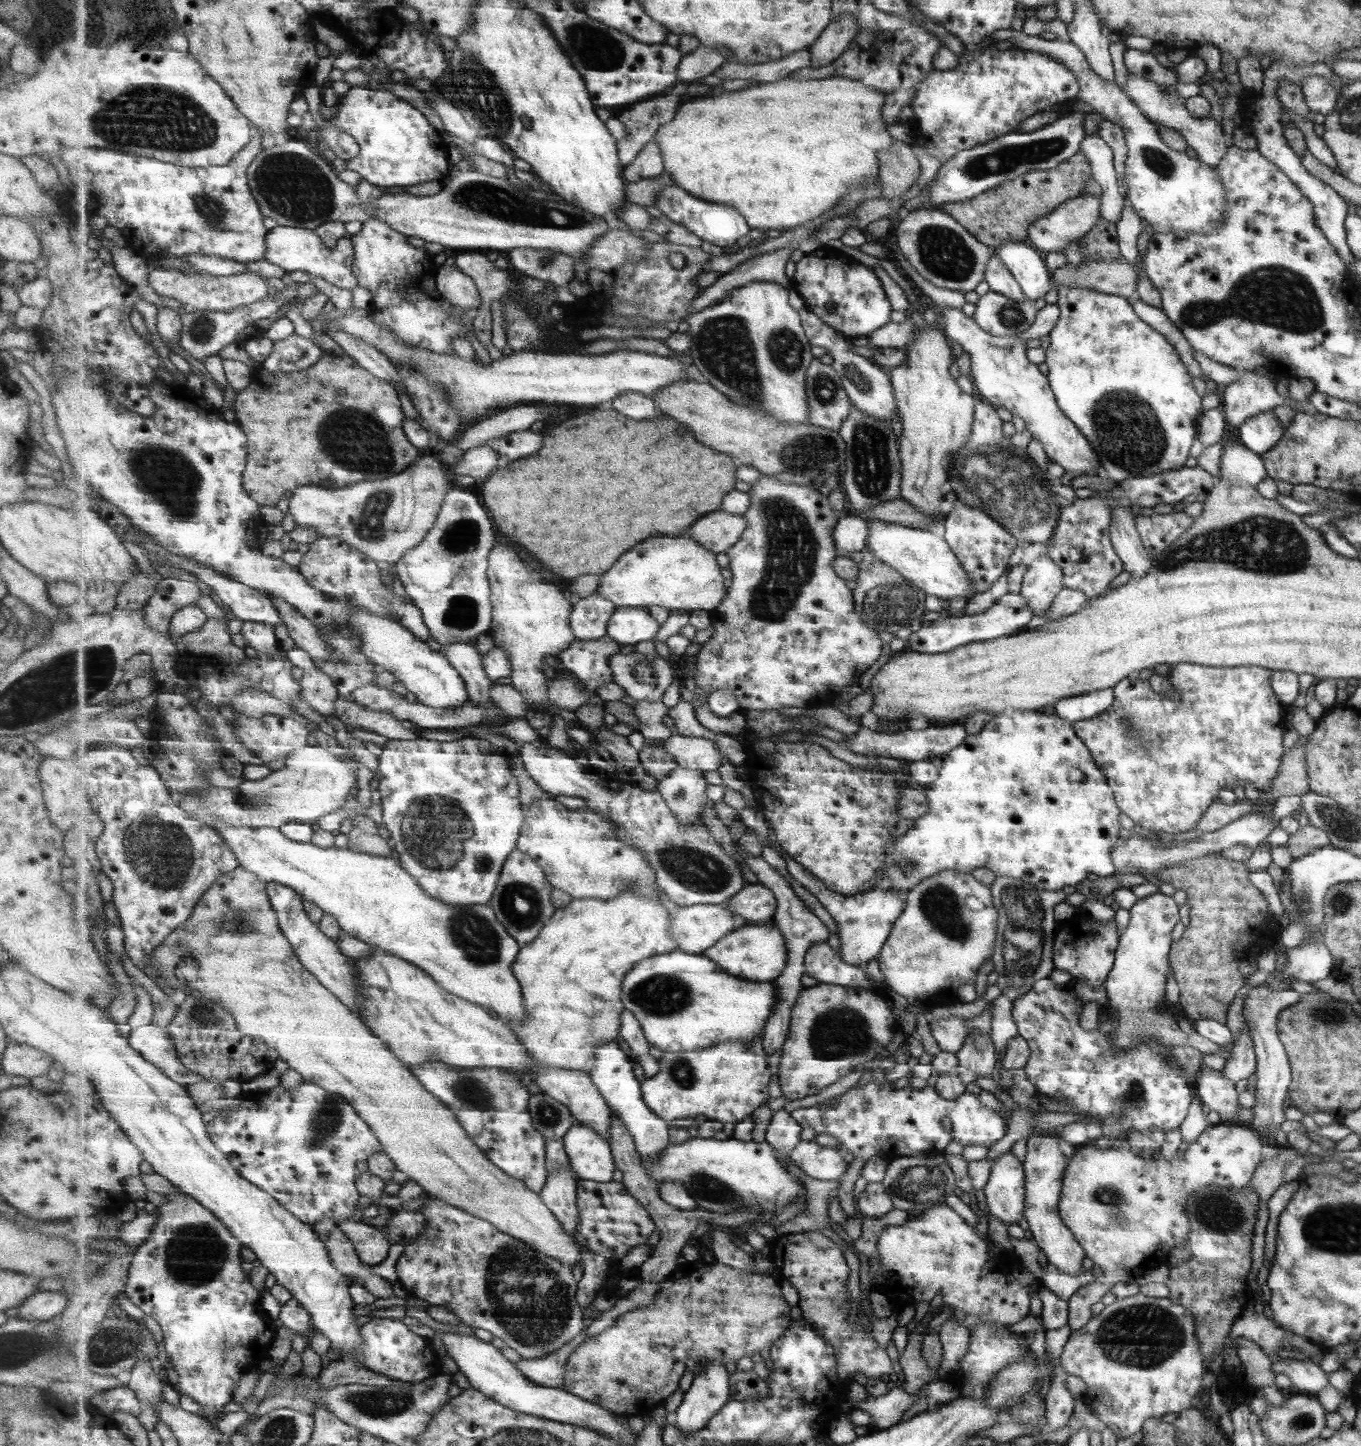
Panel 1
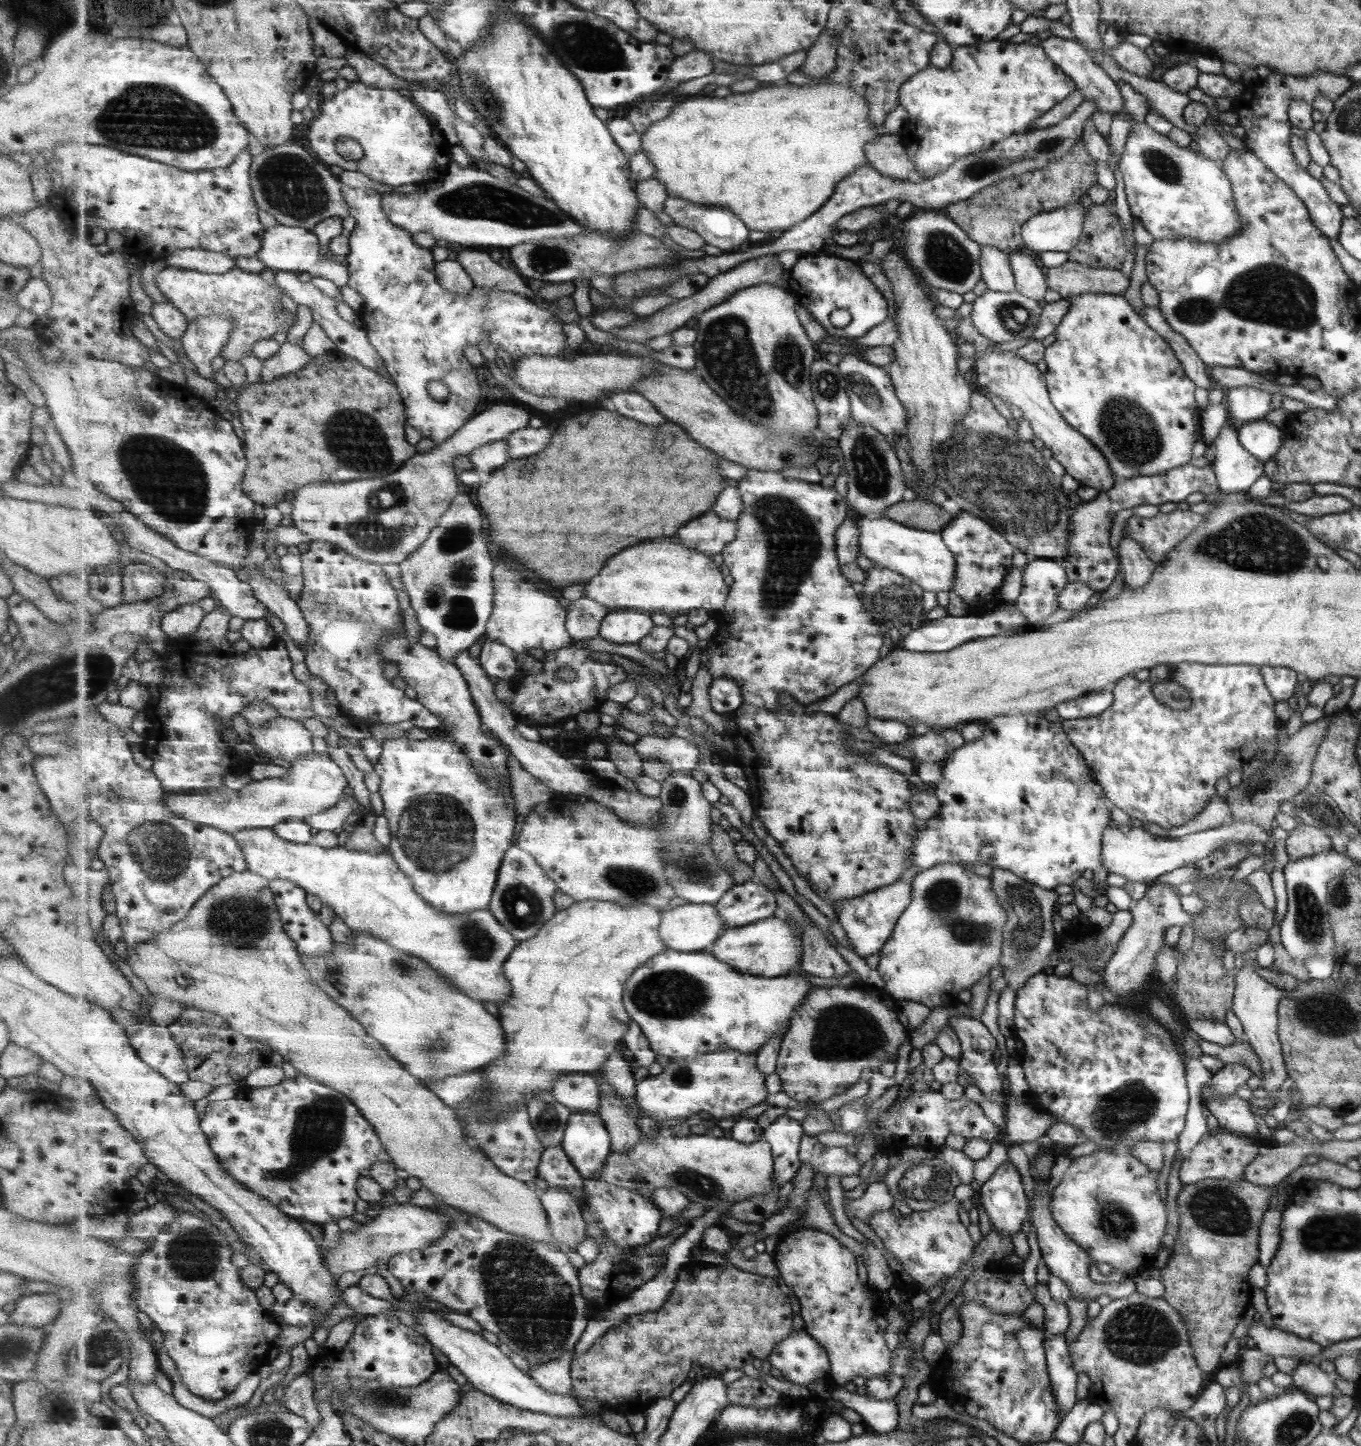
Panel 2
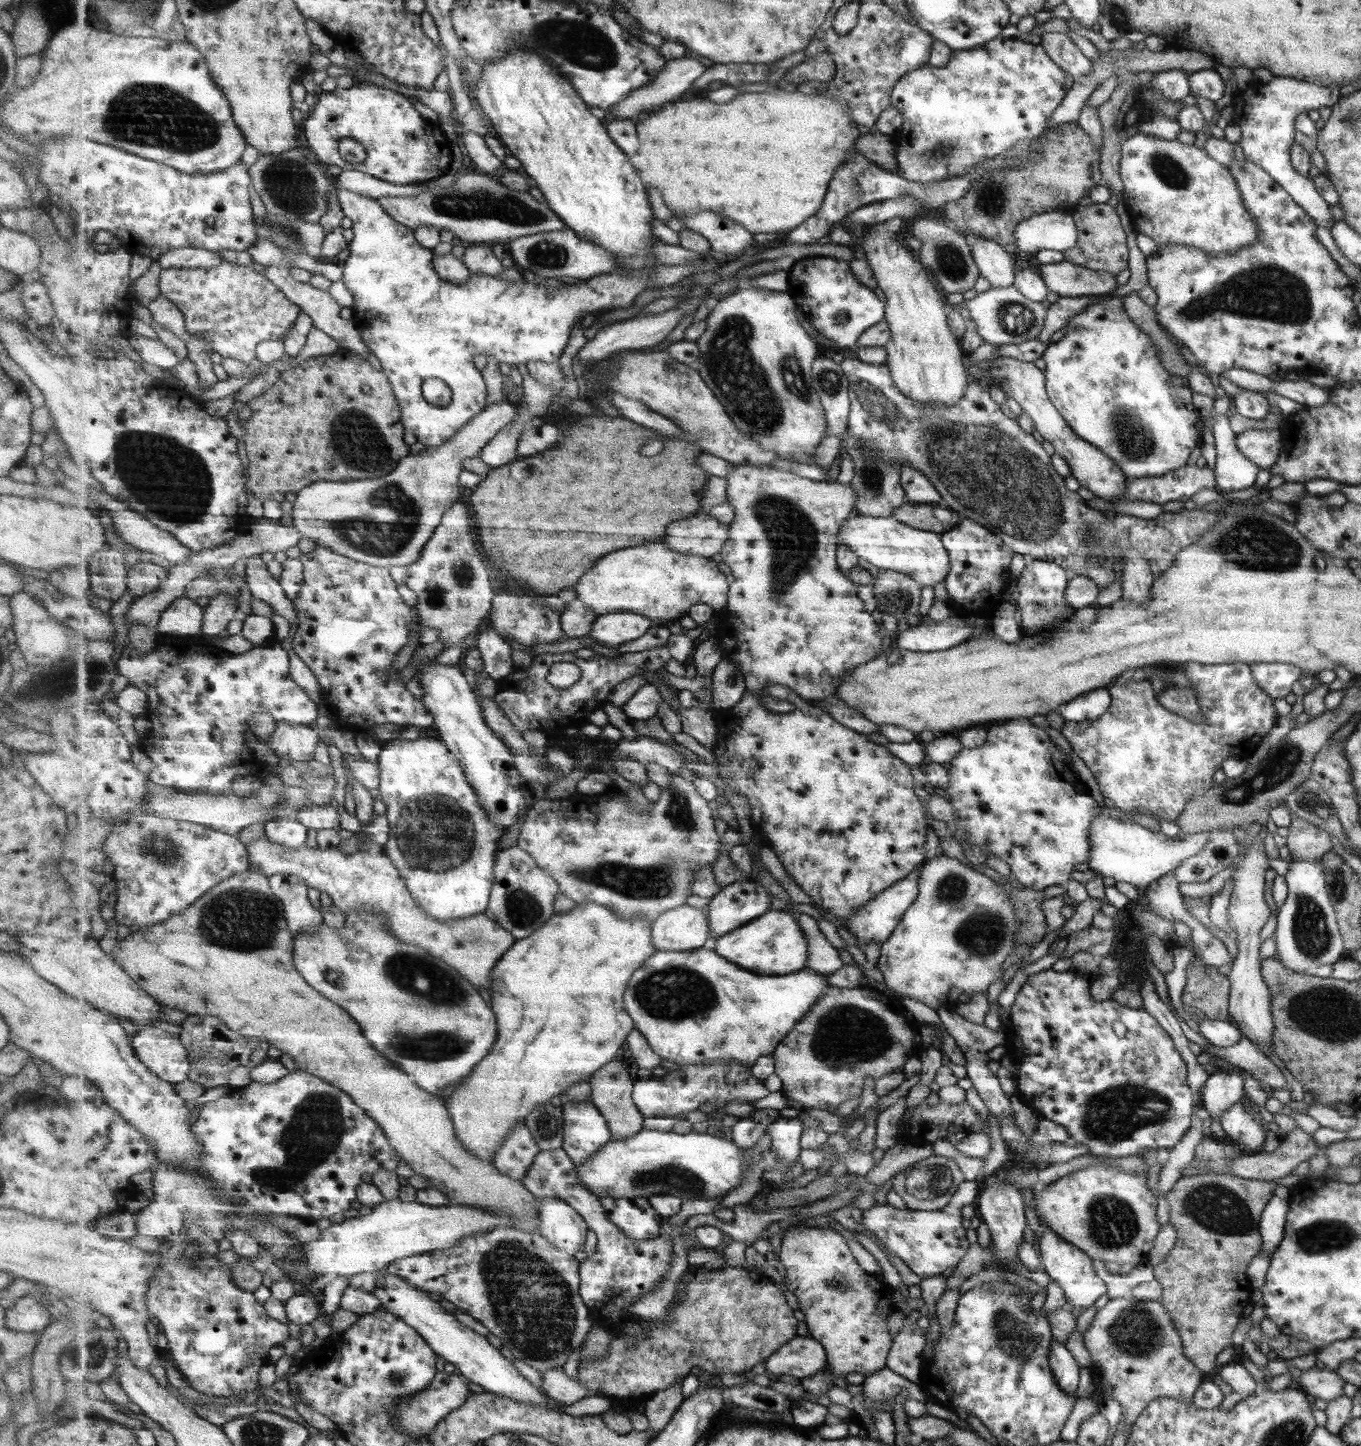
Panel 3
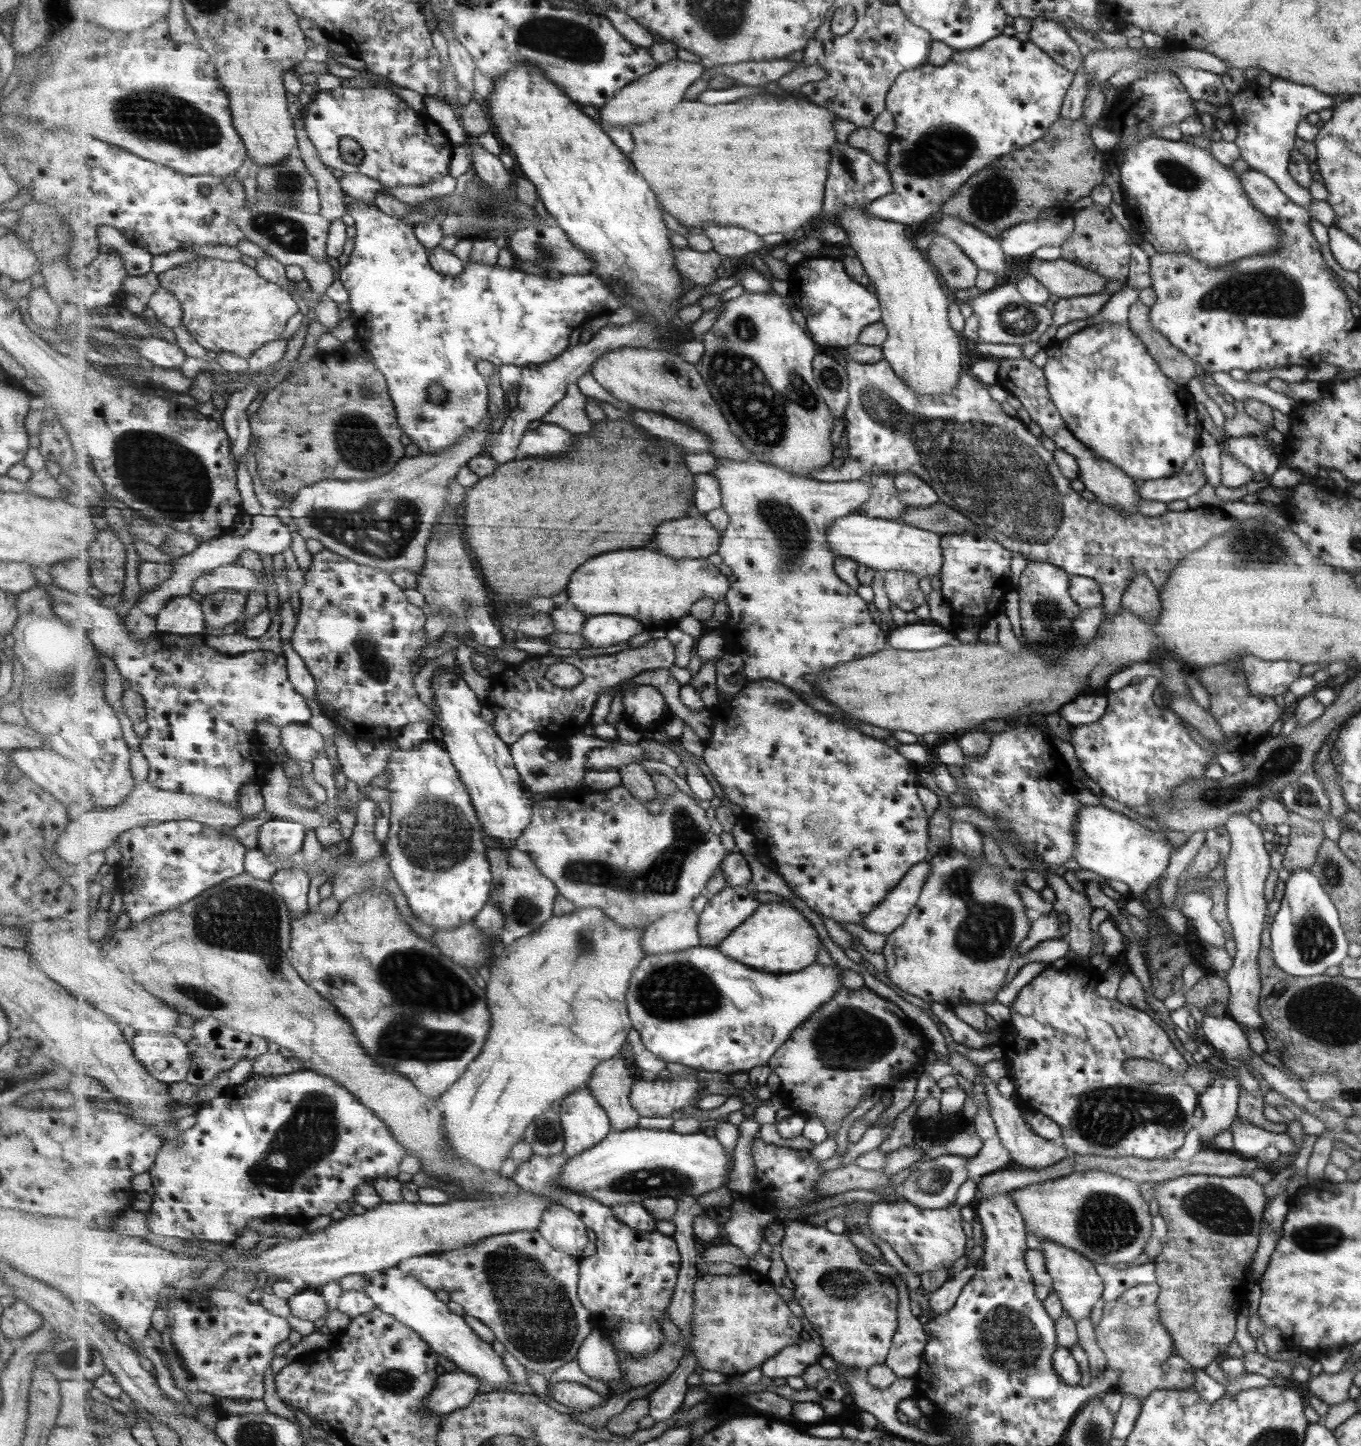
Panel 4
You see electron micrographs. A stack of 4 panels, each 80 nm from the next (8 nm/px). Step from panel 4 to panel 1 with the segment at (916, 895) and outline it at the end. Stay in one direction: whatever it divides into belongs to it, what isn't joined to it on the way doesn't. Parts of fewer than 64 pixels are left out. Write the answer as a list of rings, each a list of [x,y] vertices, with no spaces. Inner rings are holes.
[[[770,836],[775,843],[771,846],[776,852],[783,853],[783,858],[787,864],[787,870],[792,878],[797,879],[807,890],[810,890],[826,907],[835,918],[839,930],[839,940],[841,947],[839,952],[841,956],[849,963],[855,966],[865,966],[873,959],[877,959],[881,954],[884,943],[892,931],[893,924],[899,919],[904,907],[906,906],[903,892],[895,889],[880,888],[871,889],[863,893],[857,893],[853,896],[843,896],[827,888],[827,885],[819,880],[810,870],[807,870],[782,848],[780,842],[774,836]]]

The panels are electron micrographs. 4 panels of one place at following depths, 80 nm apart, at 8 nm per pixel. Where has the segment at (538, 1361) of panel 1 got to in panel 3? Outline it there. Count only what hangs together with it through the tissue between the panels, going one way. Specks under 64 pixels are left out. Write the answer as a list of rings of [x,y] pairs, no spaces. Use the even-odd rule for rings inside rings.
[[[561,1366],[541,1372],[541,1374],[544,1391],[561,1405],[573,1406],[575,1402],[590,1396],[589,1389],[563,1372]]]

